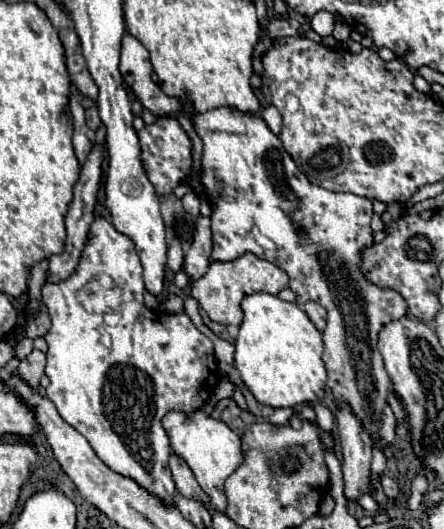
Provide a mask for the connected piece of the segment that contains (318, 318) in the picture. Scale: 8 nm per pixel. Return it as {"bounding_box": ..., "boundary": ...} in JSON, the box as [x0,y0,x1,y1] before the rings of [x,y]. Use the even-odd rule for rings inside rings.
{"bounding_box":[302,301,326,331],"boundary":[[[308,301],[302,309],[306,311],[306,315],[308,315],[310,321],[316,325],[318,331],[322,331],[322,329],[326,327],[326,309],[324,309],[322,305],[318,305],[318,303],[314,303],[314,301]]]}

